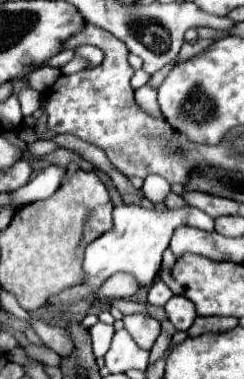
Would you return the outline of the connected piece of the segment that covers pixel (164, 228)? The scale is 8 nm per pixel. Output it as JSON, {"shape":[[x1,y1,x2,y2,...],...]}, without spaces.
{"shape":[[122,205,114,209,114,229,106,231,102,237,98,237,96,241,92,241,86,247,86,257,84,257,84,279,78,285,66,287,64,291,50,295,46,299,46,307,48,311,52,311,54,315,70,315,70,317,78,317,78,315,86,315,88,309,92,307,92,303,96,301,96,295,100,291,100,287,104,285,104,281,108,281,114,273,128,273,136,279,136,283,140,287,152,285,156,279,156,273,160,269,162,263,162,253,166,251,170,237,174,233,174,229,182,227,182,225,190,225,190,227,198,227,204,231,214,231,214,219,208,217,204,211,196,209,196,207,184,207,184,209,146,209,142,205]]}

